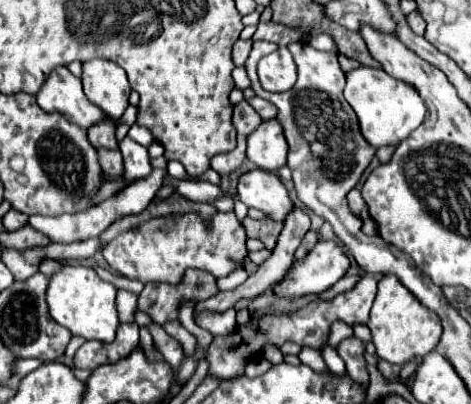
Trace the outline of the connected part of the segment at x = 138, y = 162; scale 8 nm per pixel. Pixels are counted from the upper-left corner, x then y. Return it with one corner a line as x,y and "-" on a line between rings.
125,138
123,142
119,142
119,150
125,160
125,174
123,176
127,178
127,182
131,182
135,178
143,178
153,172
151,156
145,146
133,142
131,138

